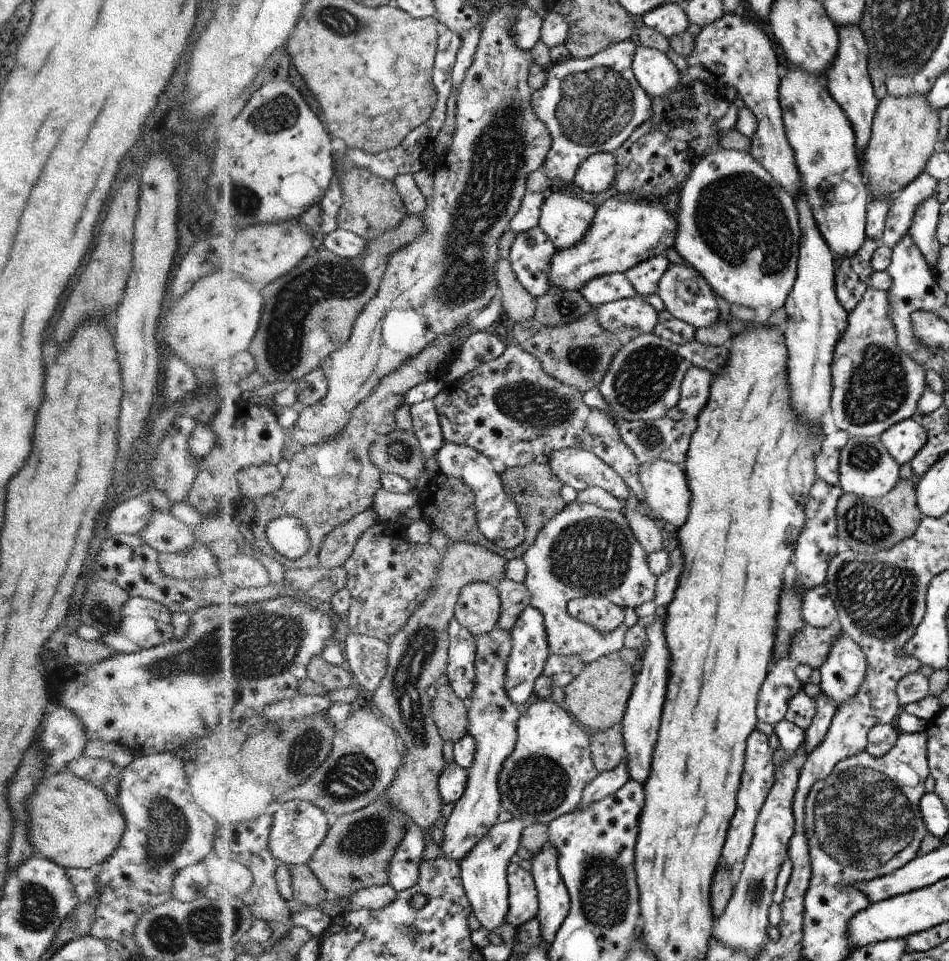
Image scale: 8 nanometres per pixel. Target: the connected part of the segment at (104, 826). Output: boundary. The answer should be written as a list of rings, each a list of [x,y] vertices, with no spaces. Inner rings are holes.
[[[62,770],[42,779],[38,794],[30,798],[30,840],[36,846],[35,854],[58,863],[64,868],[92,869],[97,868],[120,844],[126,823],[118,803],[110,802],[102,791],[102,785],[82,780],[72,772]]]

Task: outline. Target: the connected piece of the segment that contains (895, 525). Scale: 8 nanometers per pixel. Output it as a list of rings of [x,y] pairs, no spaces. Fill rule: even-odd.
[[[902,479],[896,486],[885,496],[880,498],[859,497],[857,494],[843,492],[837,502],[836,522],[837,533],[840,539],[844,540],[848,546],[854,550],[857,555],[869,556],[876,550],[888,550],[896,546],[907,538],[915,536],[920,520],[923,520],[921,510],[916,506],[916,495],[912,480]]]

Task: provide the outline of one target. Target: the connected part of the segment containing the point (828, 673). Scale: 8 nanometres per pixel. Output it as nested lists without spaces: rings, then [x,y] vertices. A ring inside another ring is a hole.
[[[841,631],[830,646],[830,652],[819,668],[821,681],[819,687],[834,706],[848,704],[866,679],[865,651]]]

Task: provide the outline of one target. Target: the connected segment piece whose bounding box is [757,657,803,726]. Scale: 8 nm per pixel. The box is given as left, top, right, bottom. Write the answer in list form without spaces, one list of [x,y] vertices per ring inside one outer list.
[[[784,657],[774,664],[774,670],[770,670],[764,684],[762,698],[758,698],[757,717],[774,726],[785,718],[790,700],[803,689],[803,683],[790,666],[790,659]]]

